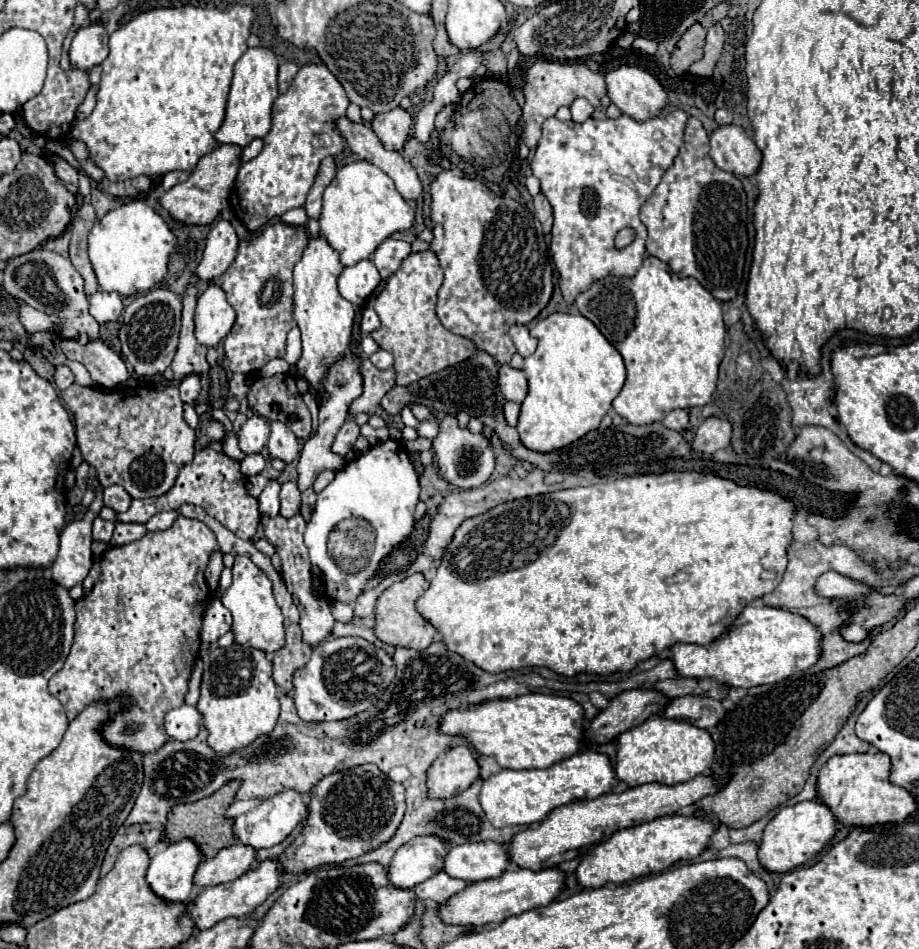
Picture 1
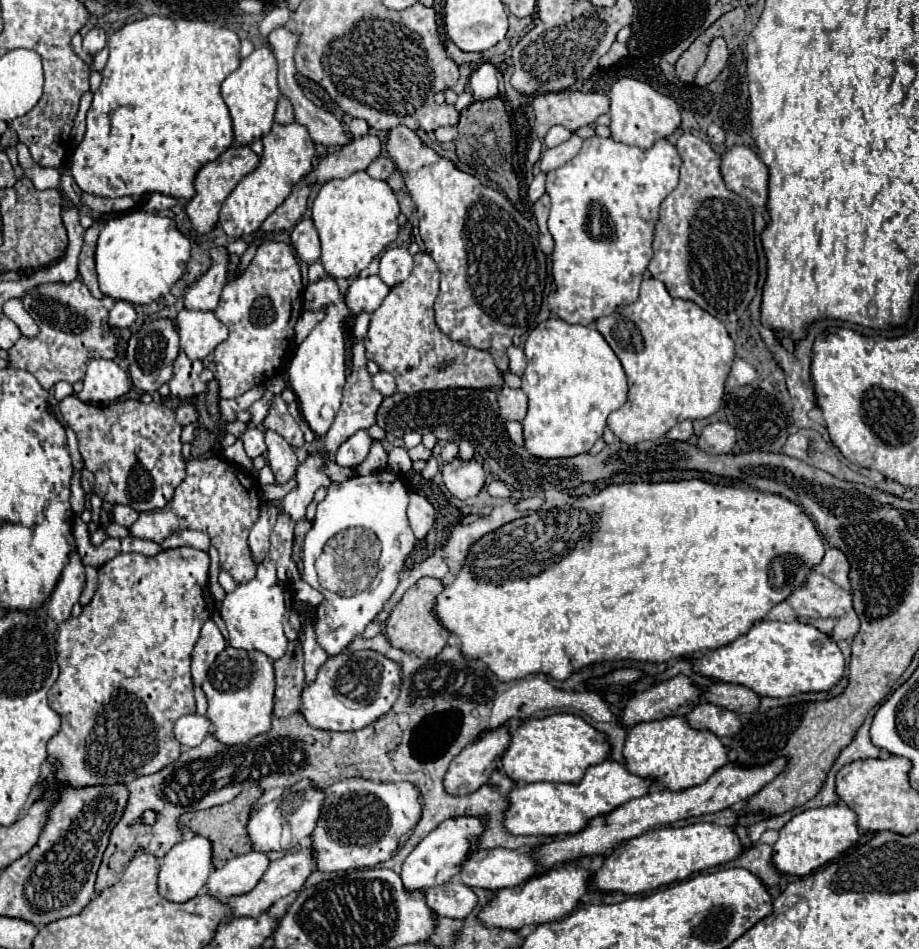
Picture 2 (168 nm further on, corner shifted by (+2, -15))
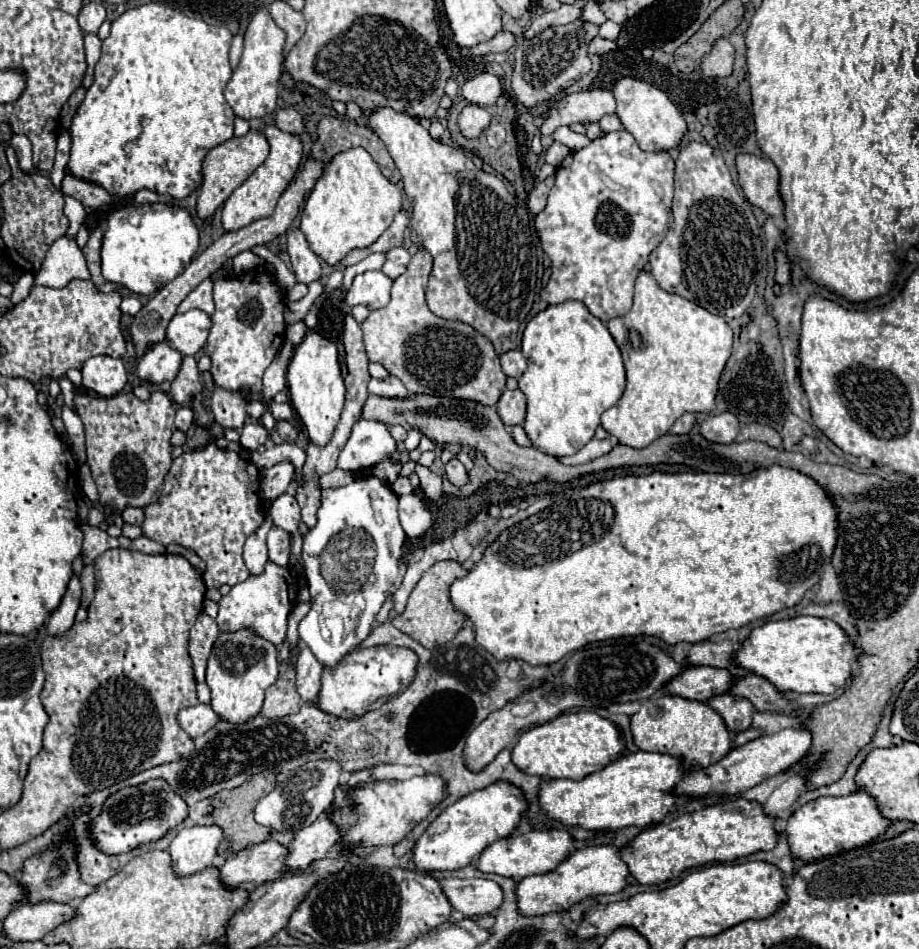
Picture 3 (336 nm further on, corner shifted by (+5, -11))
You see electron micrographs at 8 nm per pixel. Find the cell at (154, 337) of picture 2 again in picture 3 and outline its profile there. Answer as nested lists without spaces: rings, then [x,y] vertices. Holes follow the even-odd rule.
[[[167,339],[153,343],[145,355],[137,357],[135,373],[147,383],[173,381],[181,367],[181,353],[175,351]]]

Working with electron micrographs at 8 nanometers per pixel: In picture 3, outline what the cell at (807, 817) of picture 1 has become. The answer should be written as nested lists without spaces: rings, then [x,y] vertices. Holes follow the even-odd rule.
[[[857,791],[843,797],[819,797],[805,803],[787,819],[785,835],[791,847],[791,855],[809,863],[821,857],[849,851],[853,847],[861,847],[871,839],[883,835],[889,825],[891,821],[879,813],[875,799],[869,797],[865,791]]]

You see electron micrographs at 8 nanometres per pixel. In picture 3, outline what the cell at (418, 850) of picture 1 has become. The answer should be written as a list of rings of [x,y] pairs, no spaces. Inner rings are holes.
[[[507,781],[489,785],[487,789],[473,791],[445,811],[425,829],[413,849],[413,867],[417,871],[453,871],[475,861],[485,847],[493,841],[509,837],[519,825],[523,813],[527,811],[525,797],[521,789]]]

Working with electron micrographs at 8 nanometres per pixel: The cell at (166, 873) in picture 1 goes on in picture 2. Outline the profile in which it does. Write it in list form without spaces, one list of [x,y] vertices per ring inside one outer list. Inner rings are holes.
[[[194,835],[194,837],[186,837],[184,841],[176,843],[164,857],[162,857],[162,867],[160,867],[160,877],[158,877],[158,891],[162,897],[182,903],[188,901],[192,897],[196,897],[206,881],[208,875],[212,873],[212,841],[202,837],[202,835]]]

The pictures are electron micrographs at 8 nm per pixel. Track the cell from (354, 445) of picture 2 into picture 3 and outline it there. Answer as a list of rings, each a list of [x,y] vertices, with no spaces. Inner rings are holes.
[[[359,419],[353,425],[351,437],[341,449],[337,467],[347,471],[357,471],[363,467],[373,467],[379,461],[395,453],[395,441],[387,431],[387,425],[379,421]]]

